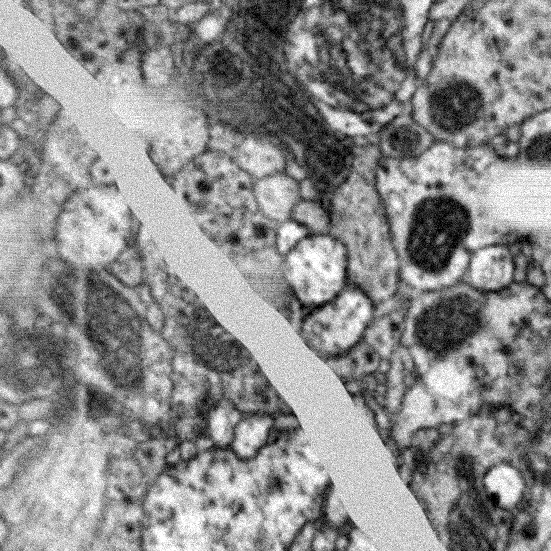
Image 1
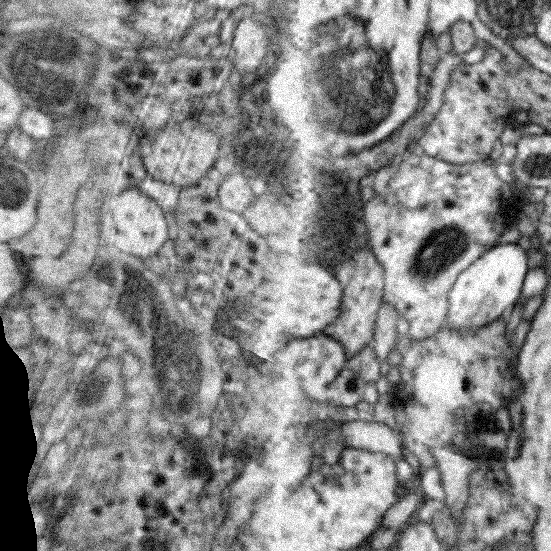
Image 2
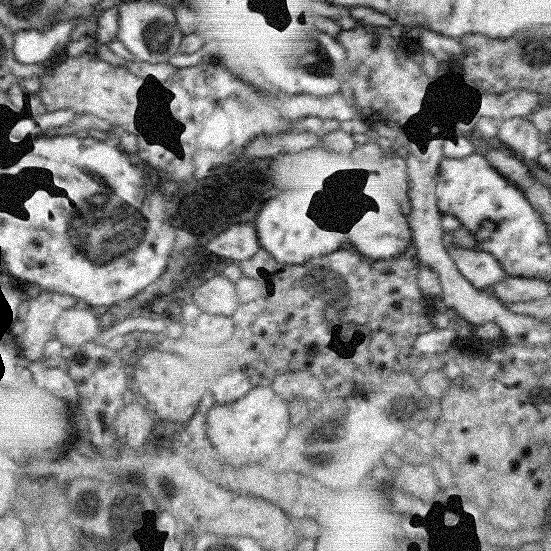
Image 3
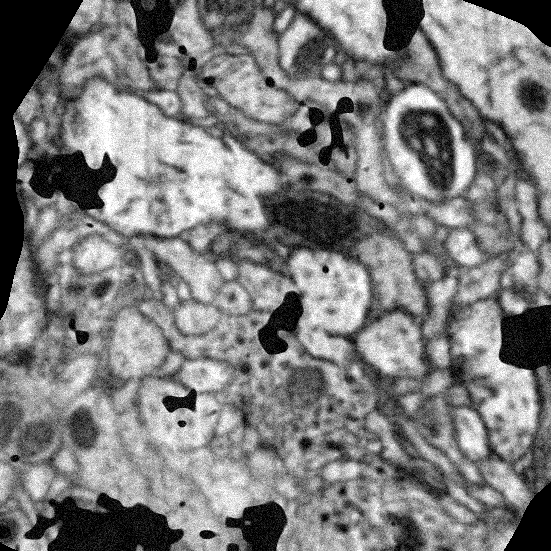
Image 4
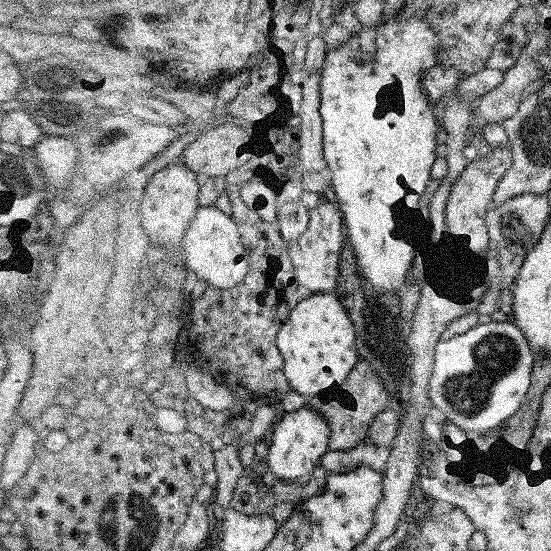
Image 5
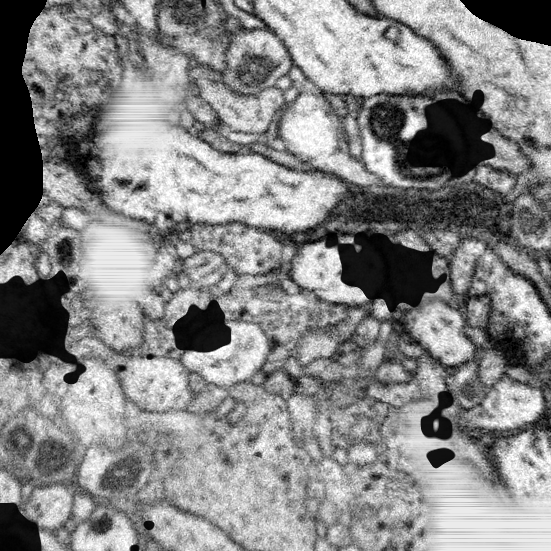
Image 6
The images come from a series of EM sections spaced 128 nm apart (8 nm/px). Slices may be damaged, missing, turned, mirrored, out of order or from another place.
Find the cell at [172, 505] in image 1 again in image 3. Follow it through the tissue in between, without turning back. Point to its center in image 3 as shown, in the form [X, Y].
[472, 189]

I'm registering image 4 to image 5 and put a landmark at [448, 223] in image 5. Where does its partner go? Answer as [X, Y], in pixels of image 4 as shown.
[271, 125]

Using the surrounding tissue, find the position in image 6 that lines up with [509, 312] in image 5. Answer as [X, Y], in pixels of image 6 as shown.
[352, 87]

